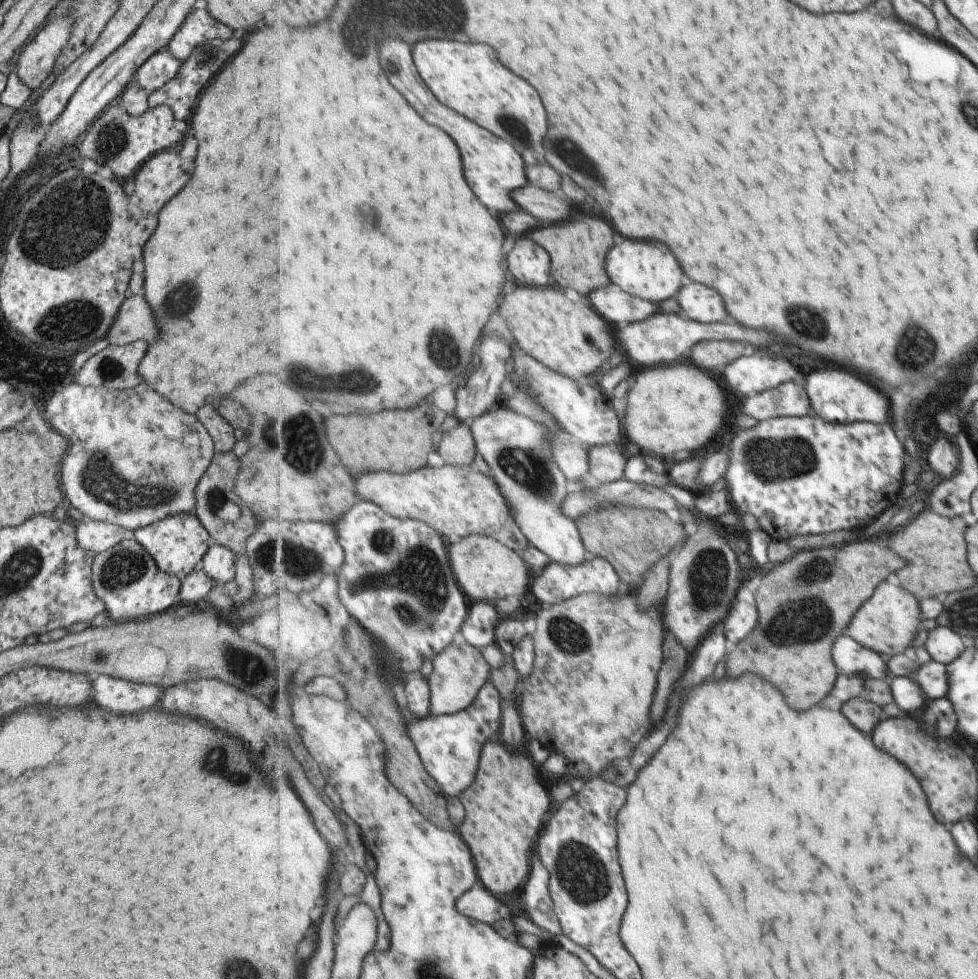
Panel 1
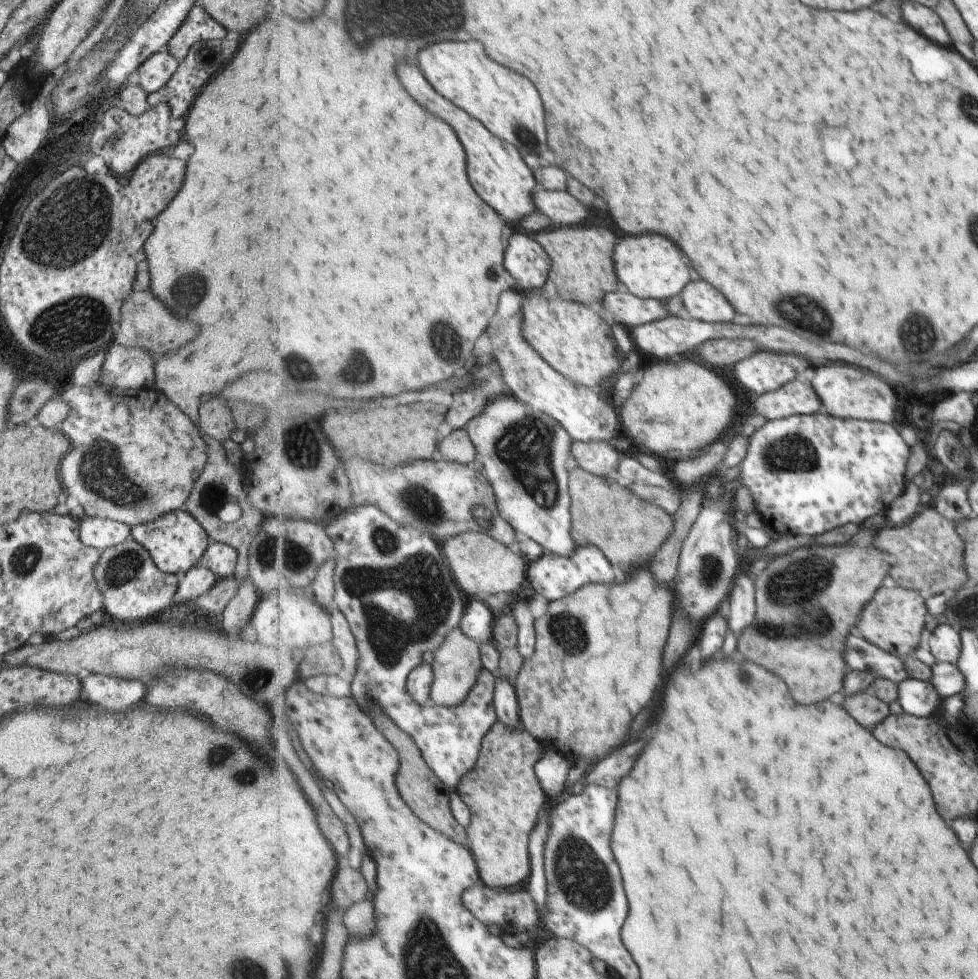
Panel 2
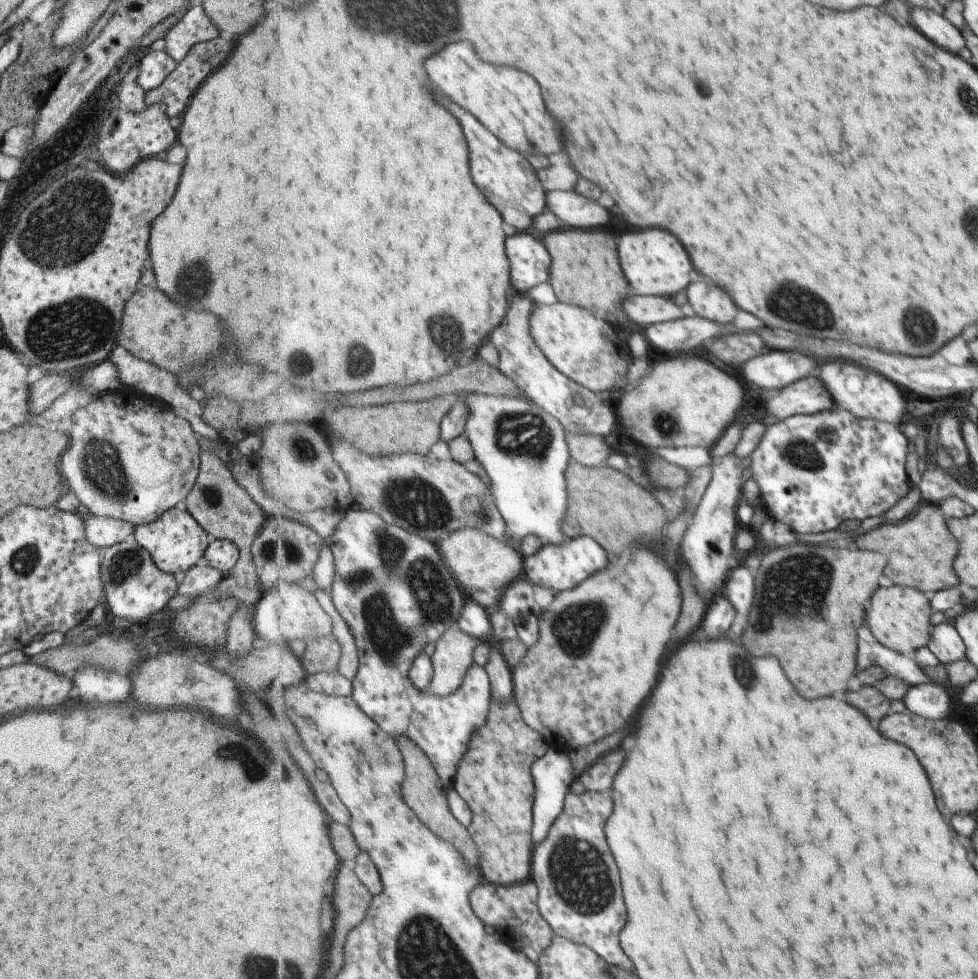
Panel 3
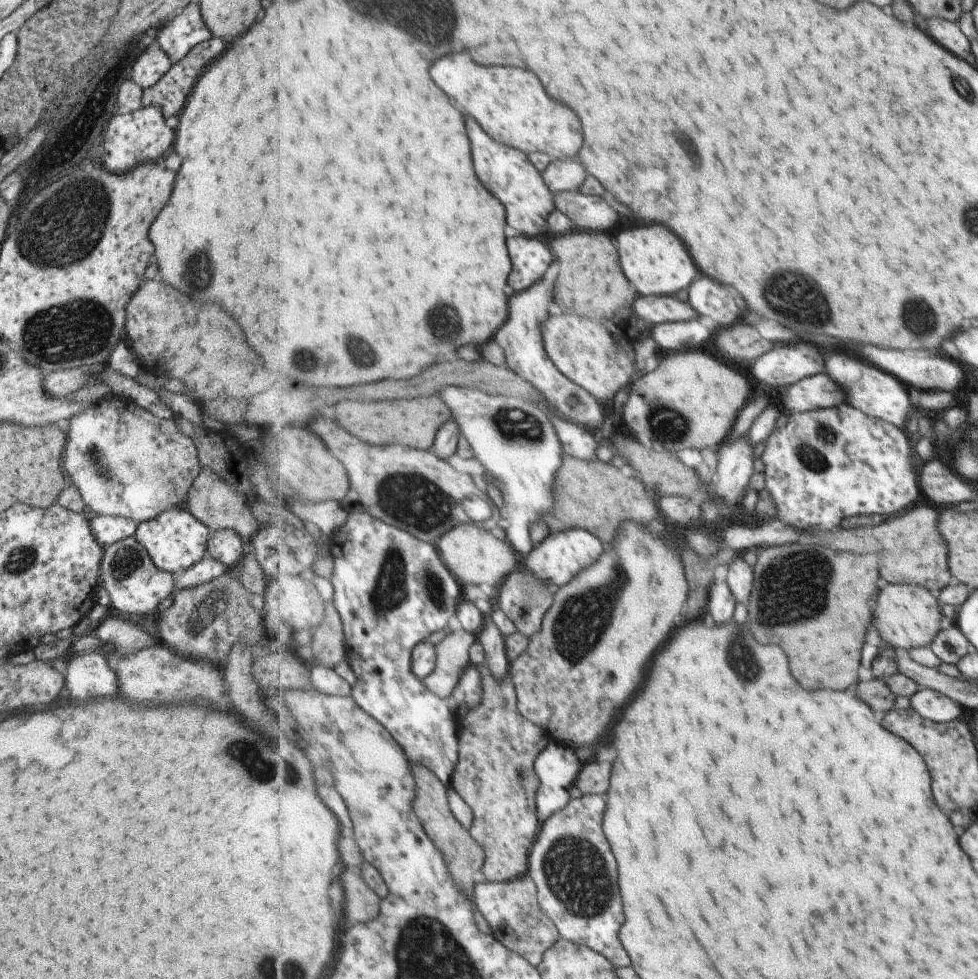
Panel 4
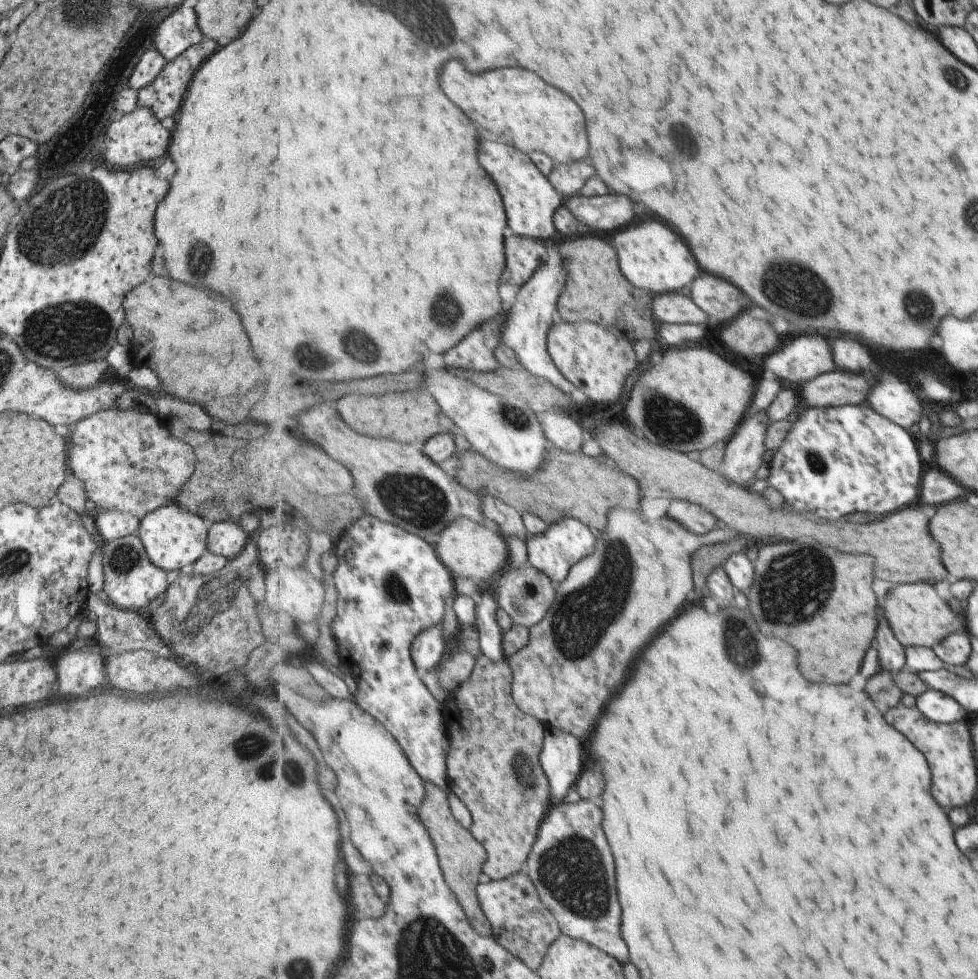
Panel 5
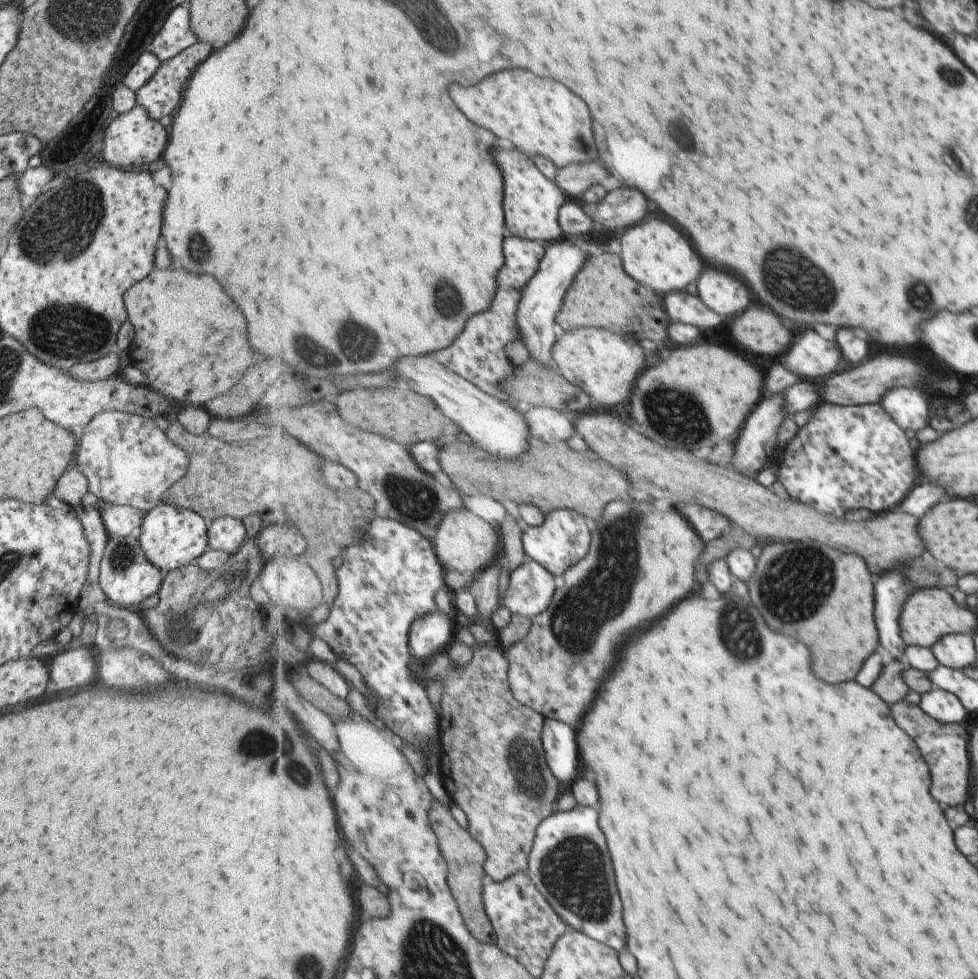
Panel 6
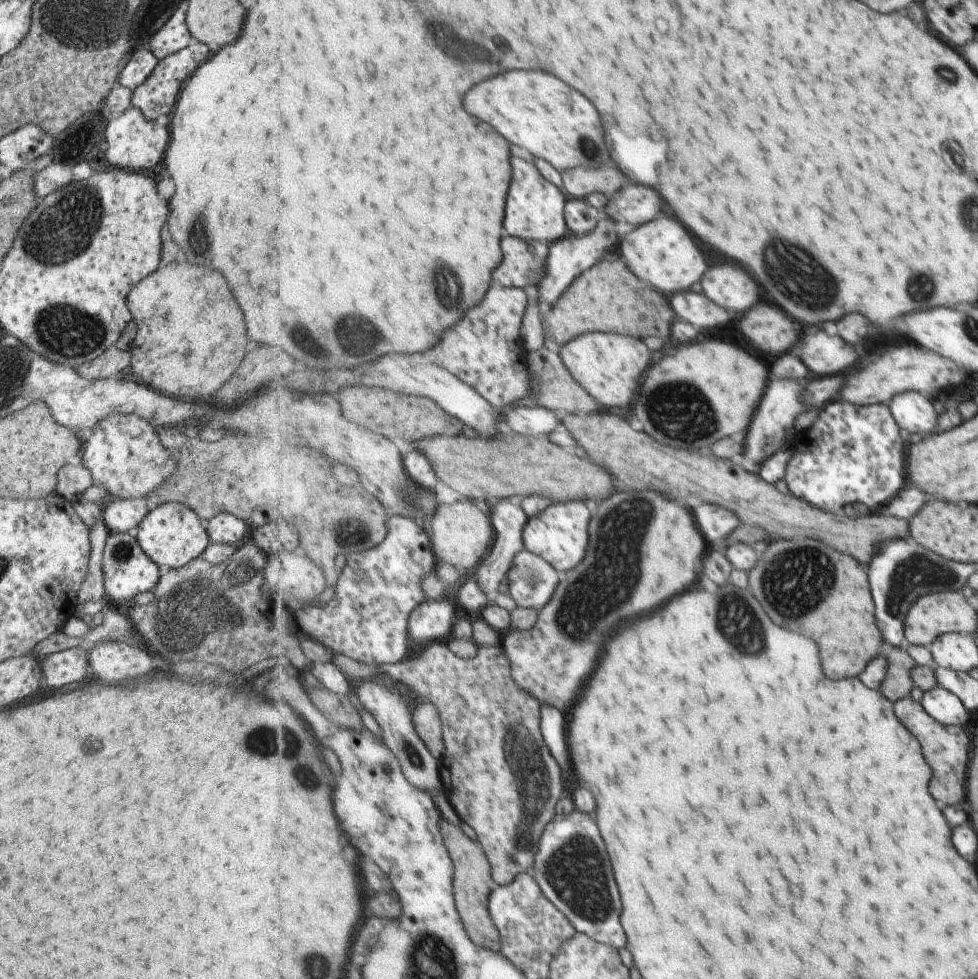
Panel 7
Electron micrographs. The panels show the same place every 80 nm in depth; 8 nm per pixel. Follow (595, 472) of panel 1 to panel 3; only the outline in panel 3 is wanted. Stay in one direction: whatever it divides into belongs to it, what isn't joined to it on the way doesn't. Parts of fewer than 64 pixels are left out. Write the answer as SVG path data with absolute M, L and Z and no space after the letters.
M566 431L566 437L574 460L590 467L605 464L607 456L615 448L607 446L599 435Z

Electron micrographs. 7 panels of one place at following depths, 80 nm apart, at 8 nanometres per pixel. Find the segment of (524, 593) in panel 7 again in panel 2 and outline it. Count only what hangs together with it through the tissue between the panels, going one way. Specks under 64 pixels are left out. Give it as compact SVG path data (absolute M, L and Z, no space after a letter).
M519 599L512 607L511 613L518 624L518 646L523 658L533 656L538 641L535 614L531 612L528 599Z

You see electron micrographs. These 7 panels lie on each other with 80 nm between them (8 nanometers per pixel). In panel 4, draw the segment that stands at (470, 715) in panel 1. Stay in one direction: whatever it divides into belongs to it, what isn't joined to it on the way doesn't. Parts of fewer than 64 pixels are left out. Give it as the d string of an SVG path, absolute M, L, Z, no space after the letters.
M351 509L348 521L332 537L330 545L334 559L331 577L335 589L333 601L344 624L347 662L357 675L357 684L352 687L351 695L367 714L391 731L411 762L425 765L437 774L445 786L451 787L459 760L460 720L471 707L480 703L482 676L477 666L471 666L470 674L460 678L452 696L442 699L415 676L412 658L414 648L420 642L427 641L438 630L456 624L459 603L465 600L464 584L449 572L450 567L443 562L437 544L423 542L410 532L387 524L367 512Z

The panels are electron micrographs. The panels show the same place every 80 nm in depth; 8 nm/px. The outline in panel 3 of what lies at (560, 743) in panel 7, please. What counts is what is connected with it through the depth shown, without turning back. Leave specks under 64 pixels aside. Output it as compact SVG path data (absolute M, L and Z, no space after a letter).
M550 747L545 756L534 762L532 773L537 786L537 792L535 793L535 828L533 830L537 846L544 841L553 823L563 812L567 795L570 792L569 788L571 788L571 784L577 779L577 776L576 770L573 770L571 758L565 754L565 751L559 750L557 752L554 747Z

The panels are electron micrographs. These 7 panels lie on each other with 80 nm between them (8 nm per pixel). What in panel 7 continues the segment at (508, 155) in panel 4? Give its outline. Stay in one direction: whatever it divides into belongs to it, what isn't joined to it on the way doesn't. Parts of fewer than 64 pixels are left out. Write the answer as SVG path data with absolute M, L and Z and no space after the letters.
M512 156L514 176L507 199L507 216L504 230L507 236L526 241L543 241L552 244L570 233L566 219L566 204L569 196L556 184L547 180L533 162Z

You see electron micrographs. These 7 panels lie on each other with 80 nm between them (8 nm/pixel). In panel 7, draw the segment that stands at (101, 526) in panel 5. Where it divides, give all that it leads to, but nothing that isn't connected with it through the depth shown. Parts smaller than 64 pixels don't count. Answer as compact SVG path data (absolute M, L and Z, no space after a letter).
M118 499L108 504L102 512L102 521L111 533L134 533L138 522L152 505L143 499Z

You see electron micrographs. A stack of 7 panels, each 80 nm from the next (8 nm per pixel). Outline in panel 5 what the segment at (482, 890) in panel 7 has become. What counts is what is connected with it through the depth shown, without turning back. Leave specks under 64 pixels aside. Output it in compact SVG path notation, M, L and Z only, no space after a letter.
M426 782L426 800L423 801L420 807L420 816L430 835L434 838L435 846L438 850L439 858L441 859L442 869L447 878L447 884L454 891L455 896L459 898L459 902L463 902L463 908L467 910L467 918L471 922L471 926L475 926L475 930L480 935L486 937L494 936L494 927L487 918L486 912L482 909L482 904L478 897L478 886L480 885L479 873L483 872L482 867L488 859L488 852L483 848L481 842L467 828L463 828L449 806L449 798L447 791L443 790L436 784Z

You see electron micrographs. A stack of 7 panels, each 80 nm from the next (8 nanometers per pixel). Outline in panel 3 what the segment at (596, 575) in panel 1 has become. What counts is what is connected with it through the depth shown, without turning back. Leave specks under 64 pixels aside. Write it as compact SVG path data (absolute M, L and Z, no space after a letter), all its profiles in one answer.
M587 535L567 537L558 545L544 545L538 553L525 557L525 576L540 587L552 588L558 592L571 590L594 572L606 569L610 557L606 548L593 537Z

